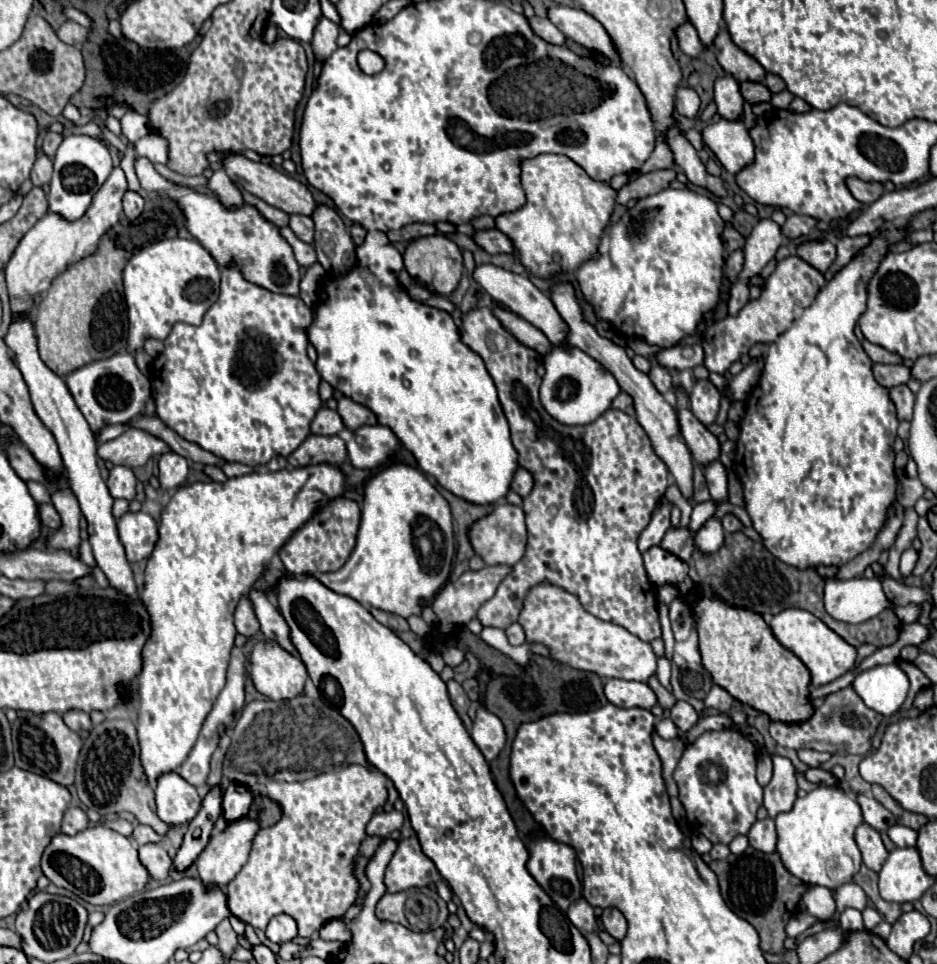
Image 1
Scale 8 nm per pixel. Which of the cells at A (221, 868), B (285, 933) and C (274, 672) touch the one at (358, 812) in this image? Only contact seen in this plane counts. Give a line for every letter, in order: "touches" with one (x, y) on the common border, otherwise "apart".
A: touches (244, 864)
B: touches (287, 915)
C: touches (284, 699)

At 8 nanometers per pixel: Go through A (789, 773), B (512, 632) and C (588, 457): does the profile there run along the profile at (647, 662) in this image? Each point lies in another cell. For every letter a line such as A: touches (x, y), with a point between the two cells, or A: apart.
A: apart
B: touches (523, 630)
C: touches (582, 606)

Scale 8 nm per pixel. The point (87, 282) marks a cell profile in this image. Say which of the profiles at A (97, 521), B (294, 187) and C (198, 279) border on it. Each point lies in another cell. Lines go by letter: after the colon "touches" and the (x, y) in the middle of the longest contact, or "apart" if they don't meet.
A: touches (39, 354)
B: apart
C: touches (125, 301)

